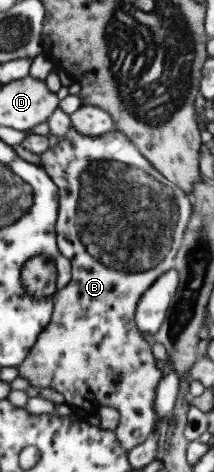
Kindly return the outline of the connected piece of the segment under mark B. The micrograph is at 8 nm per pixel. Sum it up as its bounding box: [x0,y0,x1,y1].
[17,125,193,452]

